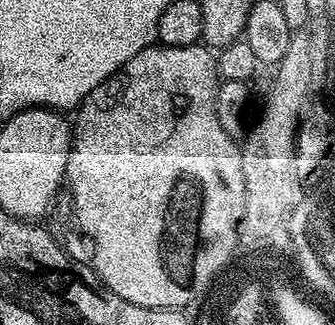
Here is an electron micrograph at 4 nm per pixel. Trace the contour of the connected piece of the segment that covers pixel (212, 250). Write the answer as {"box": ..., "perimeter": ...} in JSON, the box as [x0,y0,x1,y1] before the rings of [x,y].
{"box":[66,43,246,309],"perimeter":[[[156,43],[145,51],[131,53],[129,63],[125,63],[105,83],[101,83],[83,100],[73,117],[71,150],[67,156],[66,188],[71,188],[73,199],[73,223],[81,227],[83,241],[81,253],[87,253],[91,263],[99,269],[97,276],[109,291],[121,295],[137,307],[150,309],[177,309],[187,307],[187,297],[211,277],[211,269],[219,266],[219,261],[227,257],[231,241],[235,241],[235,221],[239,221],[246,199],[245,175],[243,174],[243,154],[236,138],[230,137],[221,127],[221,119],[215,110],[217,86],[221,78],[215,66],[216,54],[206,44],[165,45]]]}

